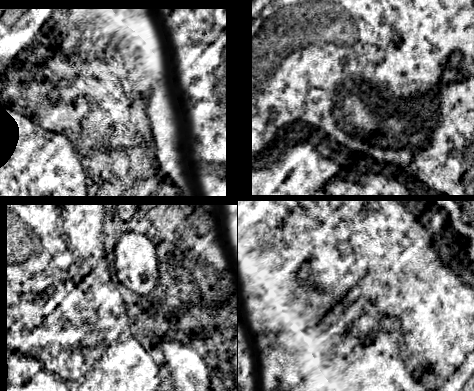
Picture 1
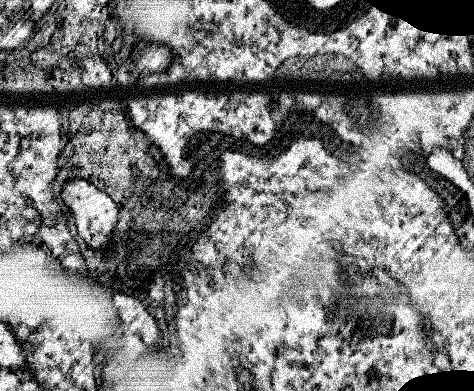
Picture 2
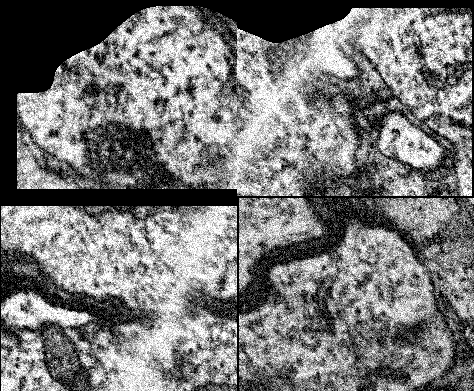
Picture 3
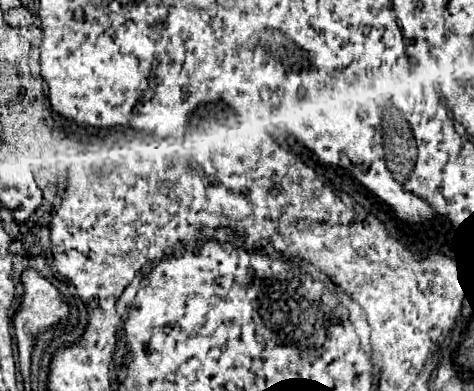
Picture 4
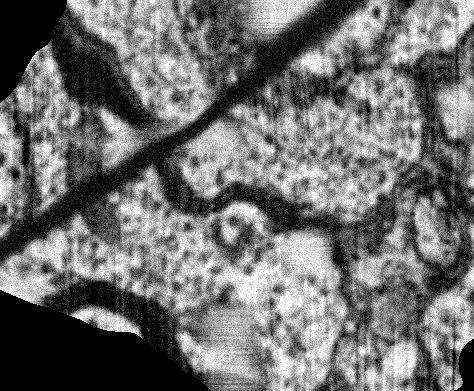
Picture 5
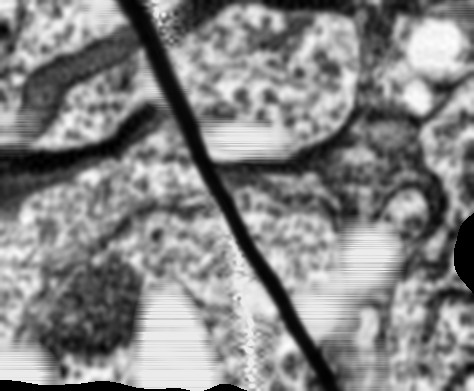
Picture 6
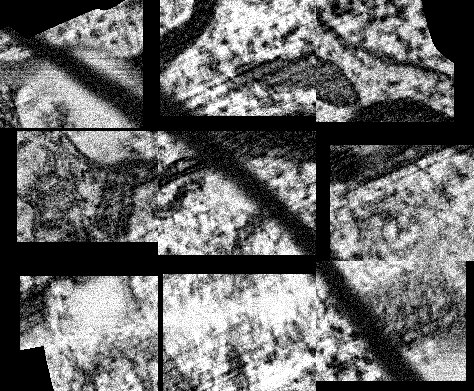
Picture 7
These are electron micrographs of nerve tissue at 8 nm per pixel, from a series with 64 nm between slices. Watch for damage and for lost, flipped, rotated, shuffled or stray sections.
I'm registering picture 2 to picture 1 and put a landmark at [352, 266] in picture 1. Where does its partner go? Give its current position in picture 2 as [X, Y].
[367, 248]

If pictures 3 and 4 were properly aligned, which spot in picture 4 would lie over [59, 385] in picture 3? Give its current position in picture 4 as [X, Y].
[417, 137]

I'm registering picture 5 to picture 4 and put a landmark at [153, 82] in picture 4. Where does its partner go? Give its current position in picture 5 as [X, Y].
[239, 245]

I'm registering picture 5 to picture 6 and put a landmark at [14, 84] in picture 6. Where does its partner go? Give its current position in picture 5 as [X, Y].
[53, 178]

